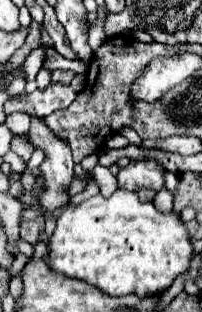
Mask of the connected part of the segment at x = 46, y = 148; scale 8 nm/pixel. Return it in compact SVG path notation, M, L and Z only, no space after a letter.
M34 117L30 131L26 133L34 147L46 153L40 165L40 175L44 177L44 193L40 193L40 203L44 215L58 215L62 205L68 201L68 185L74 175L74 161L70 149L52 133L44 119Z

